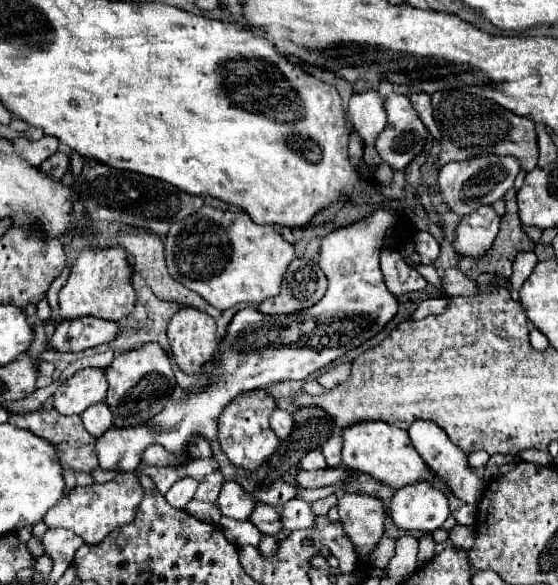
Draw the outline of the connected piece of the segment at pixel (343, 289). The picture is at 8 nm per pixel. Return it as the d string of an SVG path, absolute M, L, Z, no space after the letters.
M377 210L359 222L333 230L321 238L319 266L329 280L325 298L309 310L287 316L269 316L257 308L239 310L227 328L227 336L219 344L219 360L205 366L205 372L211 376L211 386L195 394L171 398L157 416L140 426L111 426L101 438L97 438L99 464L105 470L115 468L119 472L133 472L139 466L147 446L161 444L173 452L177 424L191 424L191 434L201 434L207 440L215 440L217 418L235 396L255 388L265 388L273 382L305 380L315 370L331 364L345 352L361 346L381 332L399 308L399 300L385 286L379 268L383 236L395 222L395 212Z

